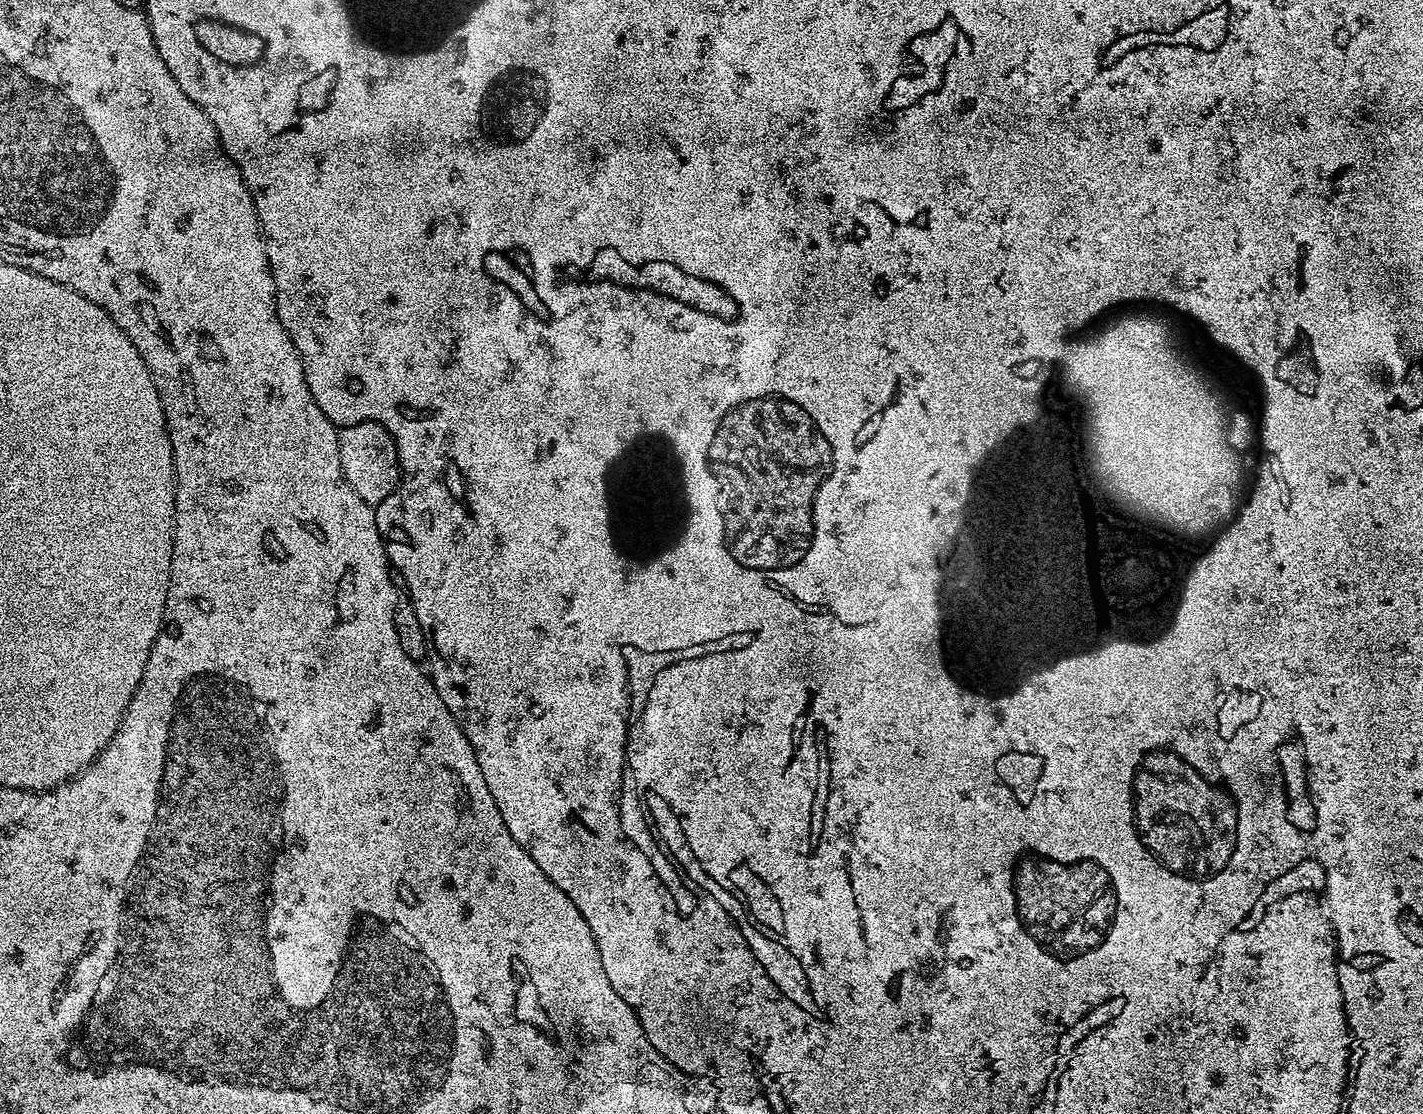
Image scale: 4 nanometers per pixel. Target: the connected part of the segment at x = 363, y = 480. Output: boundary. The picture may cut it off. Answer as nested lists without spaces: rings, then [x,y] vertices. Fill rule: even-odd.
[[[363,420],[357,424],[345,424],[338,431],[338,454],[342,462],[342,474],[346,482],[362,498],[362,502],[378,505],[398,487],[400,483],[400,459],[396,443],[378,422]]]

